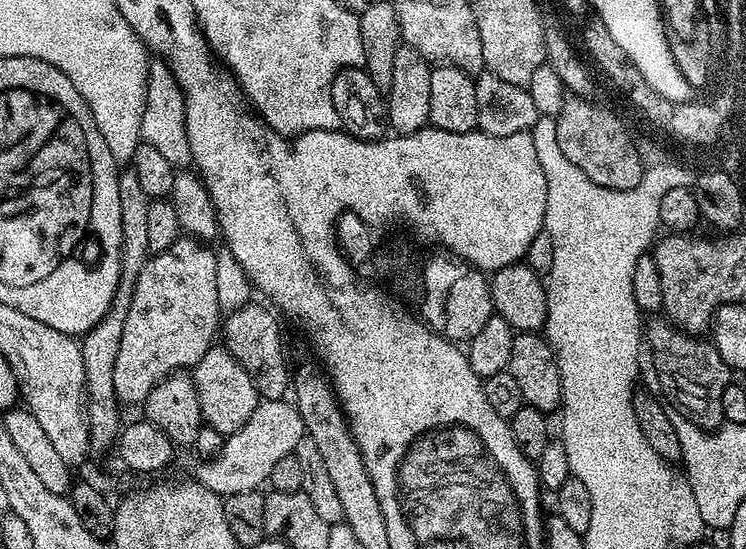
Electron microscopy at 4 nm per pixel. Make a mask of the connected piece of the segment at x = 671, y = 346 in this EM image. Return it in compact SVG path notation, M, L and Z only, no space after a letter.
M652 318L646 324L646 347L652 352L654 358L654 370L658 374L660 383L659 391L664 392L663 399L673 408L677 408L694 426L701 428L703 432L714 432L721 424L725 423L722 414L722 393L730 383L730 369L726 362L718 354L718 350L707 339L691 332L683 332L667 318Z

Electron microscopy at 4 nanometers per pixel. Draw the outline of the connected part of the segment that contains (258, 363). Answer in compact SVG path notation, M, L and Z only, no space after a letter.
M249 302L235 312L227 313L222 320L223 347L228 348L230 354L234 354L234 358L238 358L238 362L242 362L242 366L252 376L257 397L261 401L283 400L290 388L290 367L284 357L284 340L280 337L277 313L271 307L268 308Z

